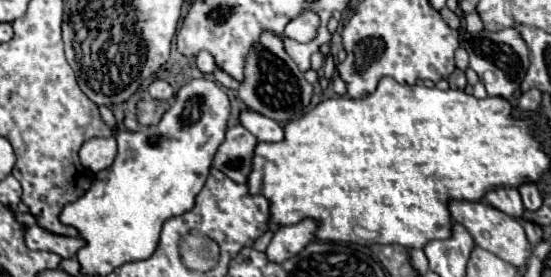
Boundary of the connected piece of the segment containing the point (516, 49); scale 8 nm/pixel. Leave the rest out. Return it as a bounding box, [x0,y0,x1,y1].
[461,29,529,97]

